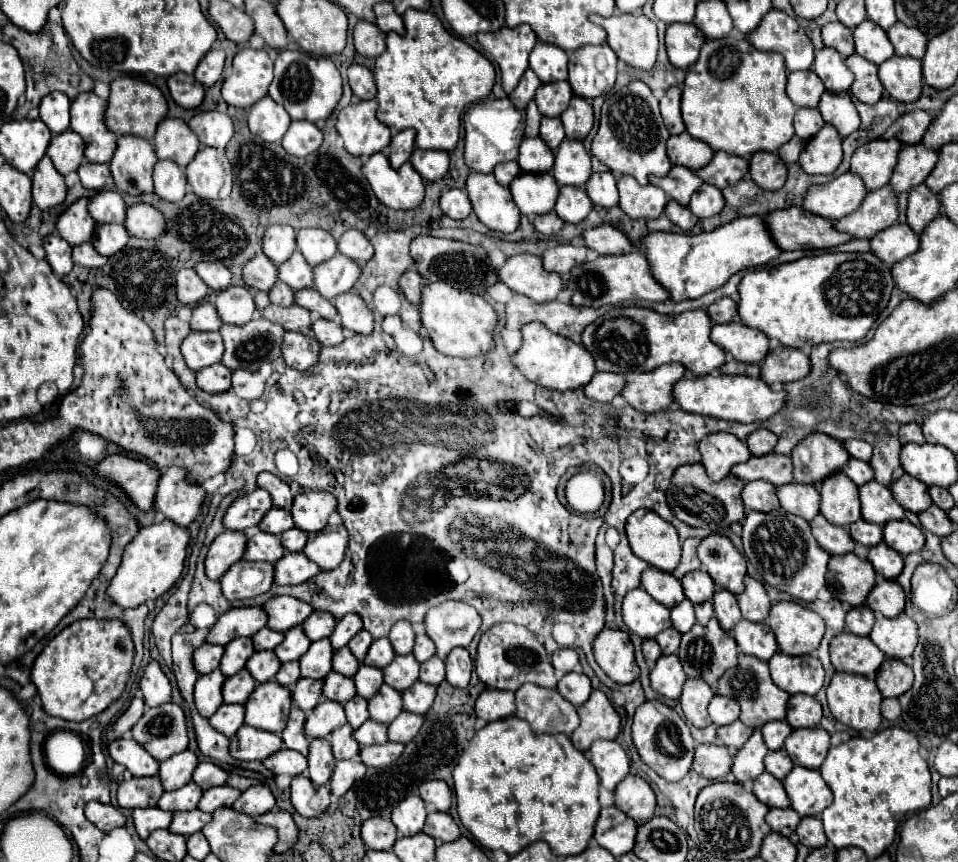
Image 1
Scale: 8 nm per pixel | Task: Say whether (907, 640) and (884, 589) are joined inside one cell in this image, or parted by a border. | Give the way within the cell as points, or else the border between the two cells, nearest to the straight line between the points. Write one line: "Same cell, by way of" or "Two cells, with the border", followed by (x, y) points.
Two cells, with the border (876, 615), (881, 615), (885, 618), (895, 618), (895, 616), (900, 616), (902, 613), (904, 613)

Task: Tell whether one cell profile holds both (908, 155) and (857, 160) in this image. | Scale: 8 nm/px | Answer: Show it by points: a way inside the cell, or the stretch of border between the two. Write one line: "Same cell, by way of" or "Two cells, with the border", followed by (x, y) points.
Two cells, with the border (889, 185), (889, 180), (891, 179), (892, 173), (894, 172), (895, 164), (897, 164), (897, 156), (899, 150), (901, 150), (902, 148), (902, 145)

